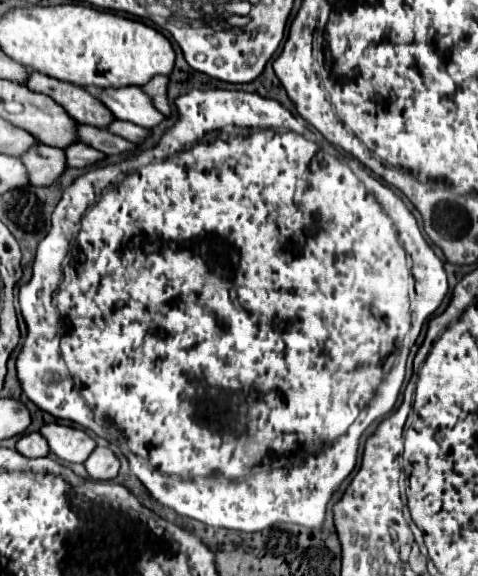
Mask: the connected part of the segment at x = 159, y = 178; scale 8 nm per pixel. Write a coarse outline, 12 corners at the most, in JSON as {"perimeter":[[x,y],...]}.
{"perimeter":[[192,90],[64,190],[24,392],[318,528],[448,292],[390,188]]}

